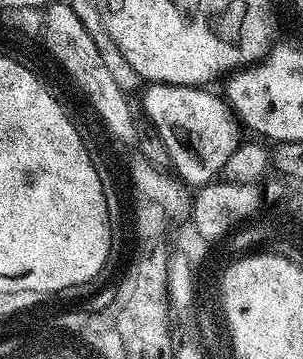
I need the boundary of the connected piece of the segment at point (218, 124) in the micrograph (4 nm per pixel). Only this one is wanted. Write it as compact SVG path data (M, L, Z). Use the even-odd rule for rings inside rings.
M154 82L143 90L140 106L160 137L159 145L169 153L171 169L192 188L207 186L223 171L226 160L230 160L242 141L242 126L232 107L219 93L211 94L210 89L198 86Z

